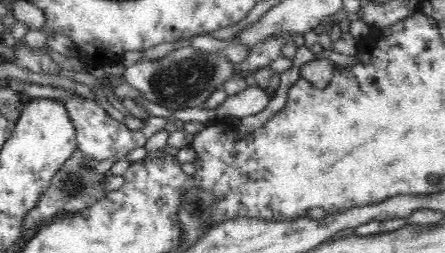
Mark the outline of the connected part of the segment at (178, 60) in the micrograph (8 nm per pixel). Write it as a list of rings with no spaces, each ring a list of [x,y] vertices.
[[[184,43],[163,58],[140,60],[126,67],[122,80],[135,90],[139,90],[142,98],[176,111],[203,106],[213,91],[222,88],[224,82],[227,82],[233,74],[233,63],[225,54],[219,51],[201,52]]]

